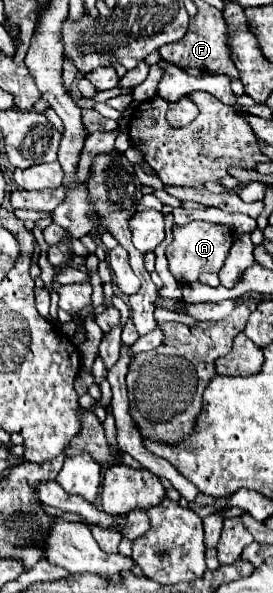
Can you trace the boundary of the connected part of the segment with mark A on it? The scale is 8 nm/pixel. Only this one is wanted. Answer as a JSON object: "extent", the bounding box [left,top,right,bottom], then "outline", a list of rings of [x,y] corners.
{"extent":[167,220,235,284],"outline":[[[193,220],[193,222],[189,222],[187,226],[181,226],[181,228],[175,226],[173,228],[173,242],[167,246],[169,270],[175,276],[175,280],[181,282],[181,284],[197,282],[199,274],[203,274],[203,272],[215,272],[217,274],[223,268],[223,262],[225,262],[233,242],[235,242],[233,232],[227,226],[221,226],[221,224]]]}

